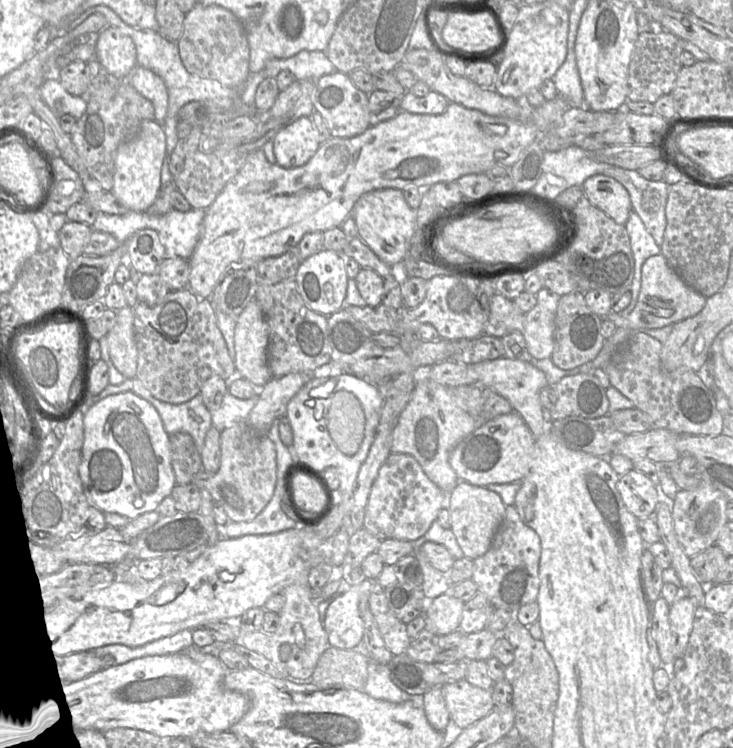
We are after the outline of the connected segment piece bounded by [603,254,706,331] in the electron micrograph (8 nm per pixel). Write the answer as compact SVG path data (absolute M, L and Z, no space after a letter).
M658 254L649 257L642 265L640 292L634 309L626 317L611 311L603 318L612 321L617 328L630 331L662 328L698 314L705 303L706 297L687 285L666 258Z

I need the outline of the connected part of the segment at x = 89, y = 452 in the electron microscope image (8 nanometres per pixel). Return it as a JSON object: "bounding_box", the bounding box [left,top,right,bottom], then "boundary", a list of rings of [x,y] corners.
{"bounding_box":[79,392,177,520],"boundary":[[[123,392],[114,395],[110,395],[98,403],[93,405],[84,415],[84,443],[82,447],[81,463],[79,465],[79,477],[81,479],[84,492],[88,497],[90,503],[97,507],[100,511],[106,513],[117,513],[125,516],[130,520],[139,517],[142,514],[156,511],[161,501],[171,496],[173,488],[177,485],[175,480],[175,474],[172,467],[172,450],[170,444],[170,435],[166,432],[163,426],[161,417],[156,408],[148,401],[137,396],[132,392]]]}

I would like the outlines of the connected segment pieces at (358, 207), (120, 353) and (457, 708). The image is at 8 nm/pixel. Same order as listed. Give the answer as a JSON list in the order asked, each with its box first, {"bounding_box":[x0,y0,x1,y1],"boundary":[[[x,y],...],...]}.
[{"bounding_box":[351,188,415,266],"boundary":[[[385,188],[363,194],[351,212],[358,229],[358,237],[389,266],[397,265],[407,256],[410,240],[415,232],[415,210],[406,202],[402,190]]]},{"bounding_box":[107,307,138,379],"boundary":[[[133,307],[117,312],[116,322],[107,334],[110,359],[126,379],[136,377],[138,351],[134,335]]]},{"bounding_box":[441,679,495,729],"boundary":[[[465,679],[441,687],[450,724],[465,729],[487,716],[495,707],[491,691],[473,686]]]}]

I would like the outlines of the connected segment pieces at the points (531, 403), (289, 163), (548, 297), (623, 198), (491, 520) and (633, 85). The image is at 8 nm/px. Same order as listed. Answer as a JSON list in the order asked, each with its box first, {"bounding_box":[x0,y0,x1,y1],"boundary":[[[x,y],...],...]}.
[{"bounding_box":[468,357,549,438],"boundary":[[[501,357],[469,364],[468,367],[470,371],[474,372],[474,380],[477,384],[494,390],[510,402],[513,411],[523,418],[535,438],[549,432],[548,423],[544,421],[543,406],[540,401],[540,391],[549,384],[545,373],[533,365],[531,361]]]},{"bounding_box":[272,116,318,169],"boundary":[[[311,116],[300,117],[281,128],[272,138],[276,164],[285,169],[303,166],[316,153],[318,131]]]},{"bounding_box":[523,288,561,359],"boundary":[[[542,288],[536,305],[525,314],[523,336],[527,354],[533,359],[550,358],[554,349],[555,317],[561,296]]]},{"bounding_box":[582,174,632,224],"boundary":[[[597,174],[587,178],[582,188],[592,205],[616,223],[626,224],[632,212],[632,204],[628,191],[620,182],[612,177]]]},{"bounding_box":[446,481,506,560],"boundary":[[[459,481],[456,487],[447,494],[446,507],[450,514],[450,529],[454,533],[464,556],[475,560],[485,554],[505,518],[506,505],[500,495],[486,487]]]},{"bounding_box":[627,31,683,104],"boundary":[[[667,31],[639,33],[628,67],[627,100],[653,104],[661,96],[670,94],[682,68],[680,55],[683,51],[681,39]]]}]

